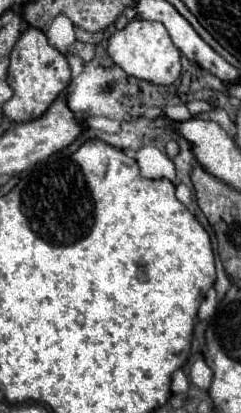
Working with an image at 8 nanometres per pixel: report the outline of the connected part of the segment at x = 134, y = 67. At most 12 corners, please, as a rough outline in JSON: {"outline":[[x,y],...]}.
{"outline":[[131,19],[107,53],[127,75],[171,85],[181,53],[167,29]]}

